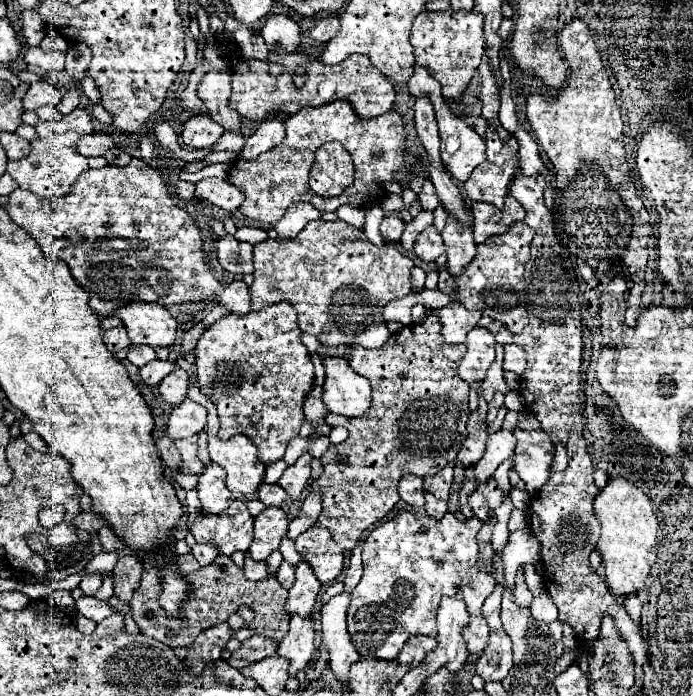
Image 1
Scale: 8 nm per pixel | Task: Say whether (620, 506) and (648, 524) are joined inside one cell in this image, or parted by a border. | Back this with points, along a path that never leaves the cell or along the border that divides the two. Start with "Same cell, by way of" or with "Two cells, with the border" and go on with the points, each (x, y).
Same cell, by way of (632, 522)

